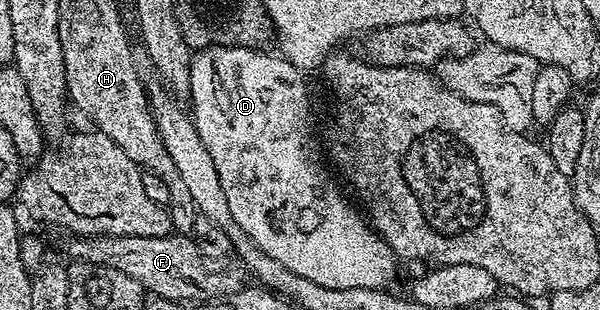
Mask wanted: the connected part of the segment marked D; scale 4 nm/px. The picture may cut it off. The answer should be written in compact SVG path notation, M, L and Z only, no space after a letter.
M205 47L197 50L192 57L192 72L190 73L190 100L192 99L192 105L190 104L190 114L193 122L196 123L198 135L202 139L202 144L205 145L207 152L210 153L211 160L214 161L214 166L218 171L218 177L221 178L222 190L226 193L226 202L230 205L230 213L234 217L234 221L240 226L242 233L246 233L250 237L250 241L254 241L254 245L258 245L258 249L262 249L262 253L270 253L270 257L274 257L274 261L279 261L282 265L286 265L286 269L290 269L290 273L298 273L300 277L306 277L318 285L322 285L326 289L374 289L375 291L379 291L387 288L389 286L387 283L396 275L398 257L392 252L390 244L370 226L369 220L365 218L359 210L356 212L355 209L344 200L343 193L336 188L336 183L332 180L333 172L330 170L326 159L326 164L324 164L324 159L320 156L320 143L316 140L316 127L312 124L312 103L308 100L308 87L304 84L304 79L306 79L305 72L300 71L295 65L288 62L287 59L281 57L279 54L273 53L273 55L267 55L268 53L267 50L257 49L255 47Z

